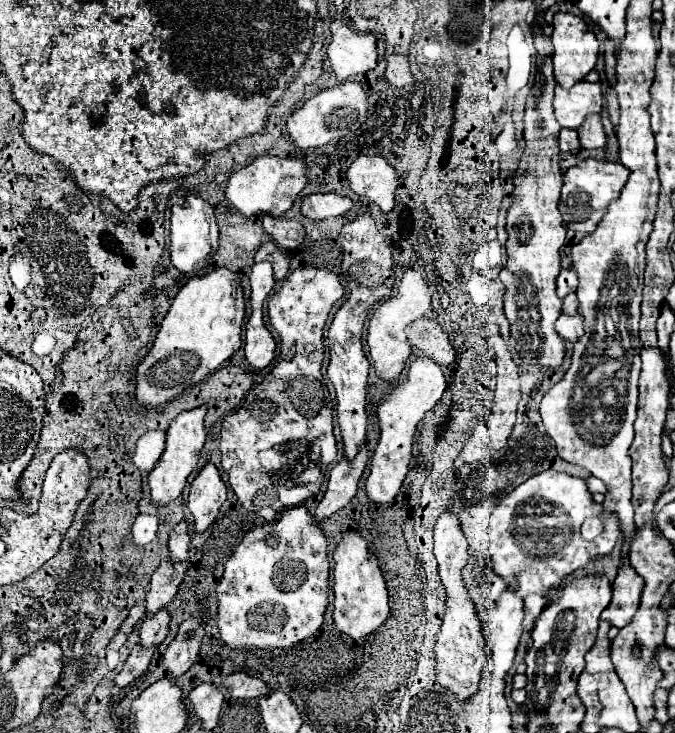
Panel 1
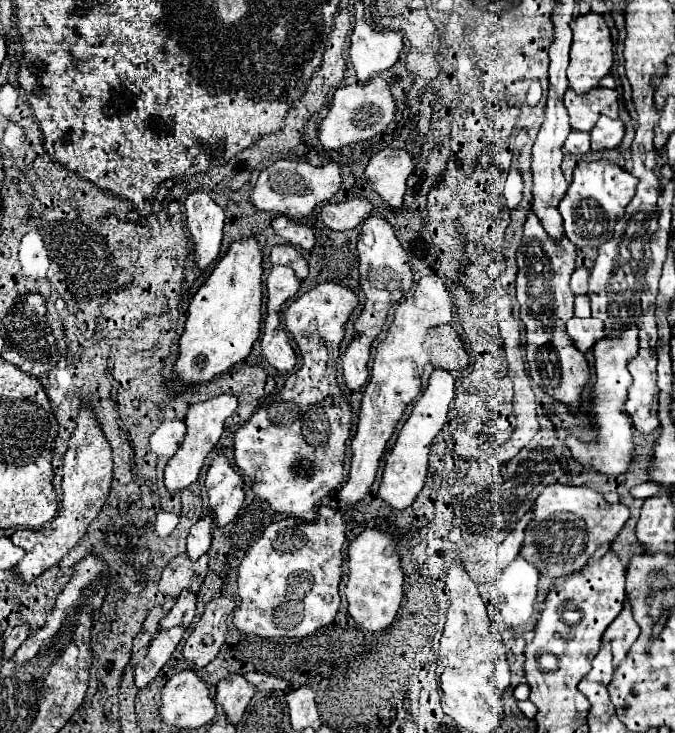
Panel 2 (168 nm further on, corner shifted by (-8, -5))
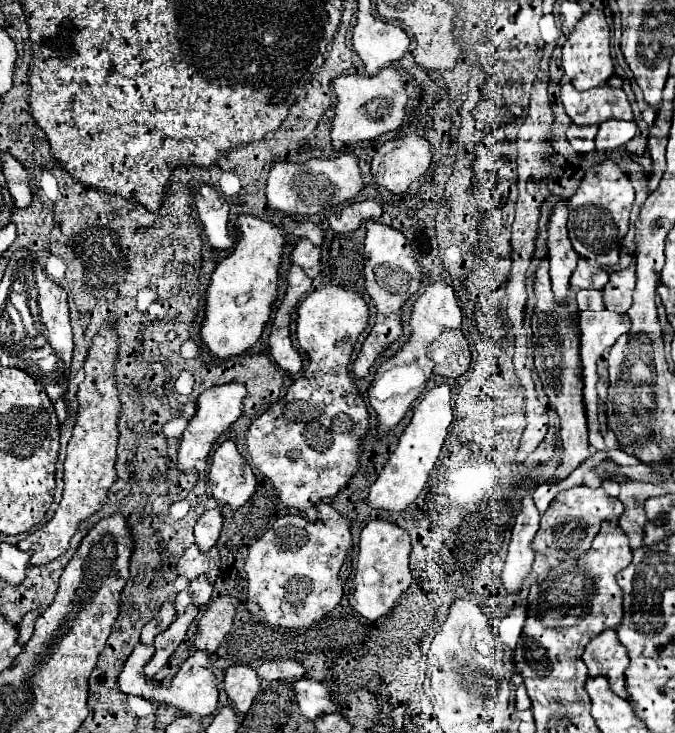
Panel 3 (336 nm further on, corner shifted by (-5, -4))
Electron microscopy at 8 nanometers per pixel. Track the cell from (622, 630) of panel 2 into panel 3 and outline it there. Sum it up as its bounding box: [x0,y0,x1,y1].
[582,628,628,698]

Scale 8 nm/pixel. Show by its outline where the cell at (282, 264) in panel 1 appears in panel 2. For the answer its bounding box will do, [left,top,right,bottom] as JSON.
[271,245,309,279]

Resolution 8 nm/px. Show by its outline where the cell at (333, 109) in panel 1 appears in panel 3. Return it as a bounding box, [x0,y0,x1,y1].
[330,68,408,150]

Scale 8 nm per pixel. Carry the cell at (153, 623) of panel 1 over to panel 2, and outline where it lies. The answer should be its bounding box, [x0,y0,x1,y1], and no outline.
[161,589,197,629]

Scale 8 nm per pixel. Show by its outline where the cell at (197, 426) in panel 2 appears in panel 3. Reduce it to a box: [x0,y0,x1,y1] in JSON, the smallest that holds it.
[176,384,246,472]

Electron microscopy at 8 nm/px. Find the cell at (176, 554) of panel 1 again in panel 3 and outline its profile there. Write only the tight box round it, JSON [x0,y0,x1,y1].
[194,508,222,552]

